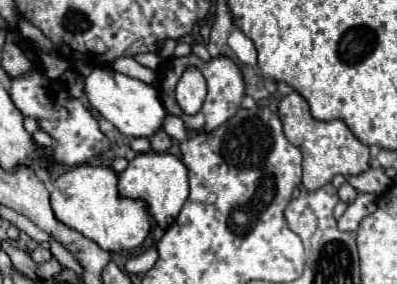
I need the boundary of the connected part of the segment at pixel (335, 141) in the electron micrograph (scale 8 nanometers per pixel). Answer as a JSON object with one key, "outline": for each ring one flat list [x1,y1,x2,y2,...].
{"outline":[[296,91,286,95,280,101,278,115,280,115,280,121,284,125,286,139,304,153,302,185,308,191,314,191,314,189,330,183,332,177,338,173,348,177,348,175,360,175,362,171,368,169,368,161,370,161,368,147,362,145,354,137,354,133,348,129,348,125,344,121,318,121,318,119,314,119,310,115,308,103]]}

